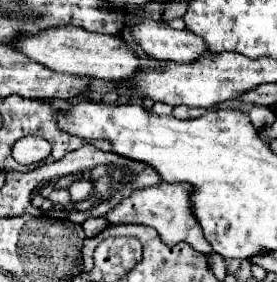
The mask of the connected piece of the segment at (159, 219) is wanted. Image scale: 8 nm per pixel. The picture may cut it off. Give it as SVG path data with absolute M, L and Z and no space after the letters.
M161 182L157 186L133 192L133 196L125 198L117 208L113 208L113 212L107 214L107 220L111 224L145 224L145 226L155 228L159 232L161 240L165 240L165 244L187 242L197 252L211 254L213 252L211 244L205 240L203 230L199 228L199 222L197 222L197 218L193 214L193 204L189 204L191 196L193 196L191 184L167 184L167 182Z

